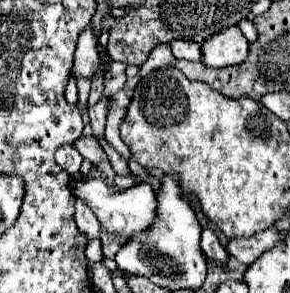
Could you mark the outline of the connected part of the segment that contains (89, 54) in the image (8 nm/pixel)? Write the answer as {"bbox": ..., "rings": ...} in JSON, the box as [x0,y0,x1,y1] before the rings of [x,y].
{"bbox":[73,28,99,80],"rings":[[[85,28],[79,36],[77,50],[75,50],[75,66],[73,66],[73,78],[89,78],[93,80],[95,70],[99,66],[99,56],[95,48],[95,38],[91,28]]]}

